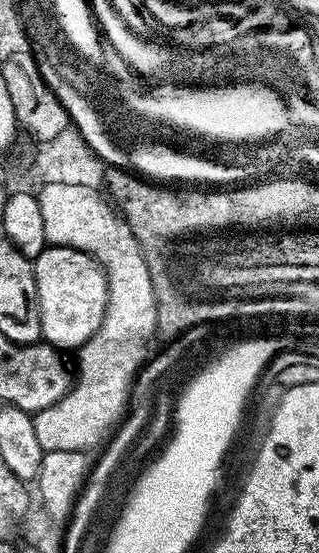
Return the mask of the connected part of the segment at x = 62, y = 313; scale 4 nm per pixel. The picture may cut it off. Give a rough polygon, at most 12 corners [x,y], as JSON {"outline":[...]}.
{"outline":[[50,245],[33,260],[42,341],[77,351],[106,318],[94,258]]}

